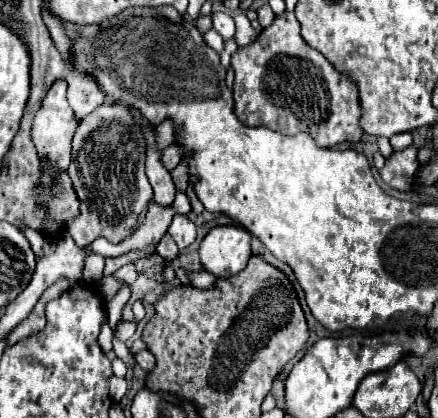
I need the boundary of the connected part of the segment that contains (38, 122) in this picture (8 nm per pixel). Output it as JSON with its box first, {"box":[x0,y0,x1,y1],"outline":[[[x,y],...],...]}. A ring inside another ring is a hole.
{"box":[32,80,80,170],"outline":[[[56,80],[52,84],[52,88],[48,90],[42,108],[38,110],[36,118],[34,118],[34,126],[32,126],[32,142],[36,144],[38,156],[46,156],[52,164],[58,166],[58,170],[66,170],[70,166],[70,158],[72,158],[72,138],[80,126],[80,118],[76,118],[74,110],[68,106],[66,100],[66,90],[68,84],[66,80]]]}

